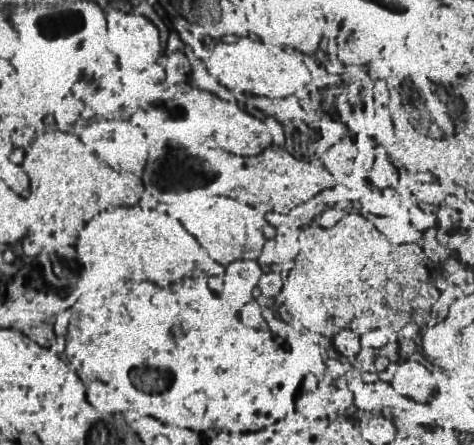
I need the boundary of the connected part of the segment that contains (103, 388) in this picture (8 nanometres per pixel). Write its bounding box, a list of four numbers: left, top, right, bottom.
[87,381,129,415]

